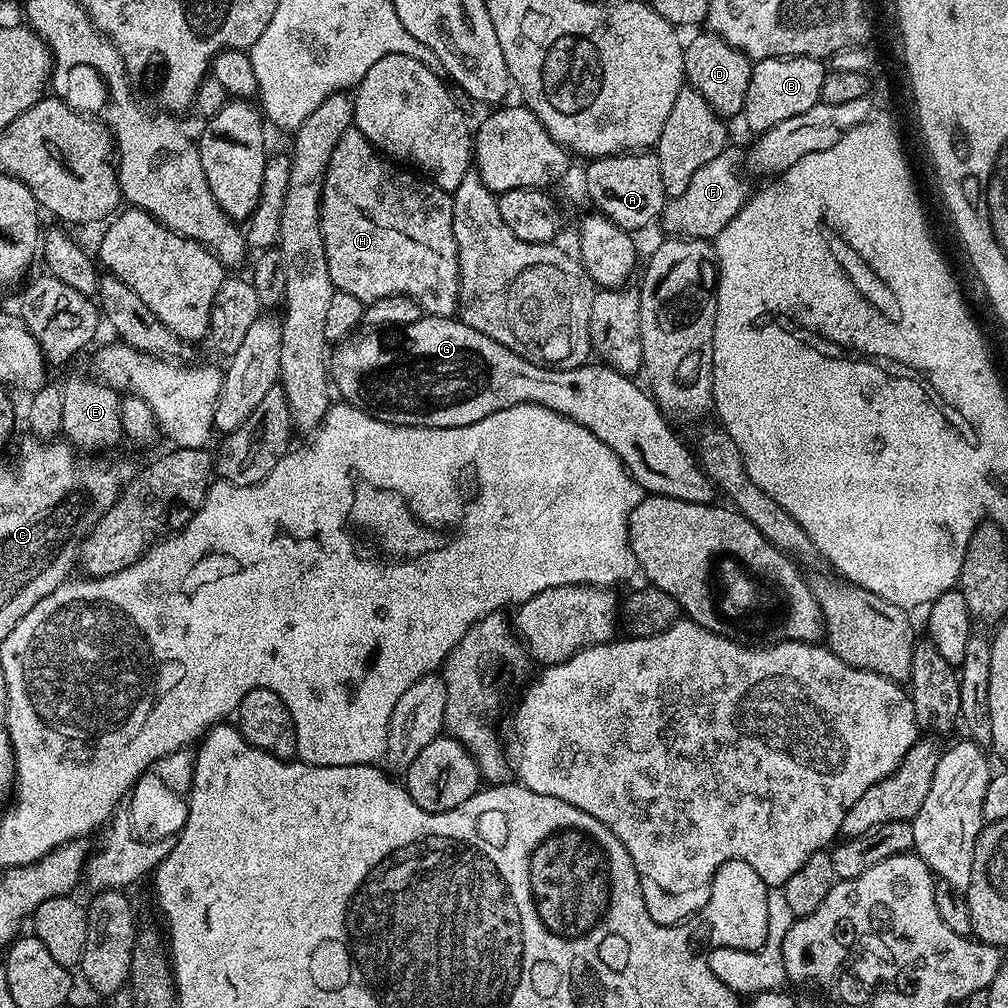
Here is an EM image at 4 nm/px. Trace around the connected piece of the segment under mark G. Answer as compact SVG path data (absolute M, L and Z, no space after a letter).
M421 315L418 322L399 329L398 334L388 334L392 336L385 340L380 334L360 335L335 345L336 353L334 348L330 356L330 380L335 391L336 388L340 391L339 399L343 403L369 412L376 420L415 428L457 428L482 422L482 418L490 418L490 414L498 414L498 410L510 406L537 404L586 426L590 434L597 436L615 454L645 493L699 504L711 504L717 499L716 485L700 467L689 445L687 448L676 437L675 430L668 425L669 417L643 387L640 389L632 381L635 379L631 375L617 368L609 368L603 362L589 362L577 368L543 368L514 354L514 350L502 346L502 342L494 342L494 338L474 330L463 320L450 316Z

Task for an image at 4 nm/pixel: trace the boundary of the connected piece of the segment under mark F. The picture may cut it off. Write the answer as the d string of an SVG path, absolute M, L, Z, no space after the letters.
M735 146L724 149L718 158L713 158L706 162L706 166L701 166L694 173L694 178L690 178L690 186L680 196L673 196L664 205L662 221L664 220L665 233L679 234L689 240L715 241L726 226L742 210L742 206L748 200L750 189L746 181L740 177L740 172L736 167L742 164L742 152Z

